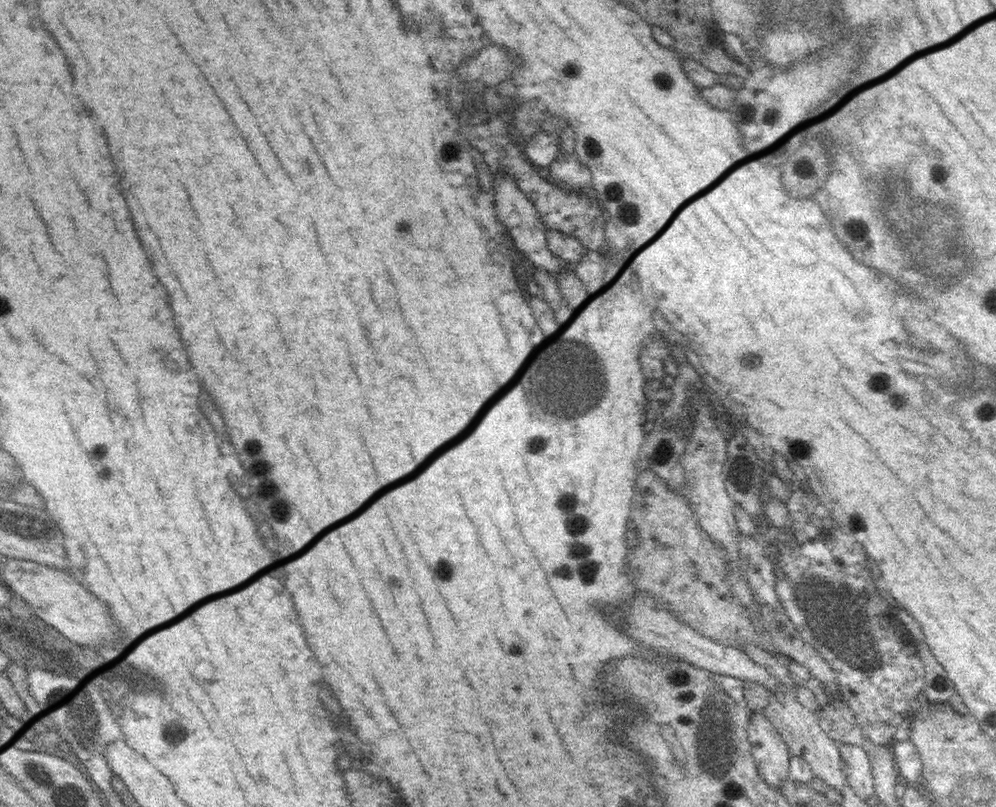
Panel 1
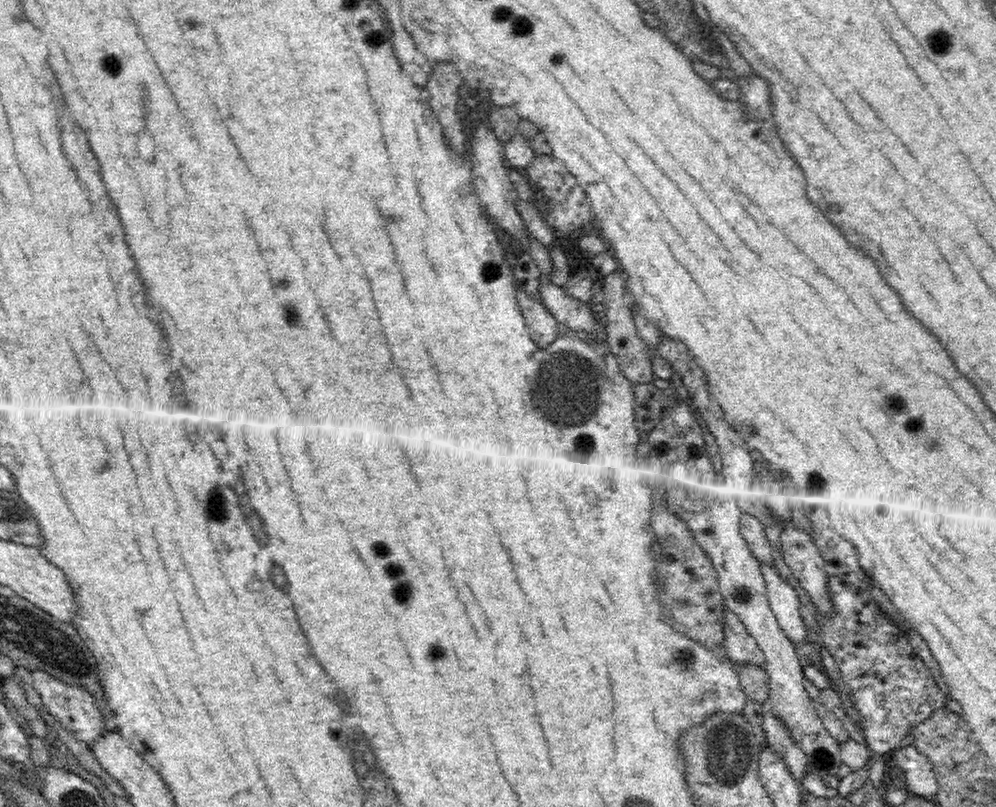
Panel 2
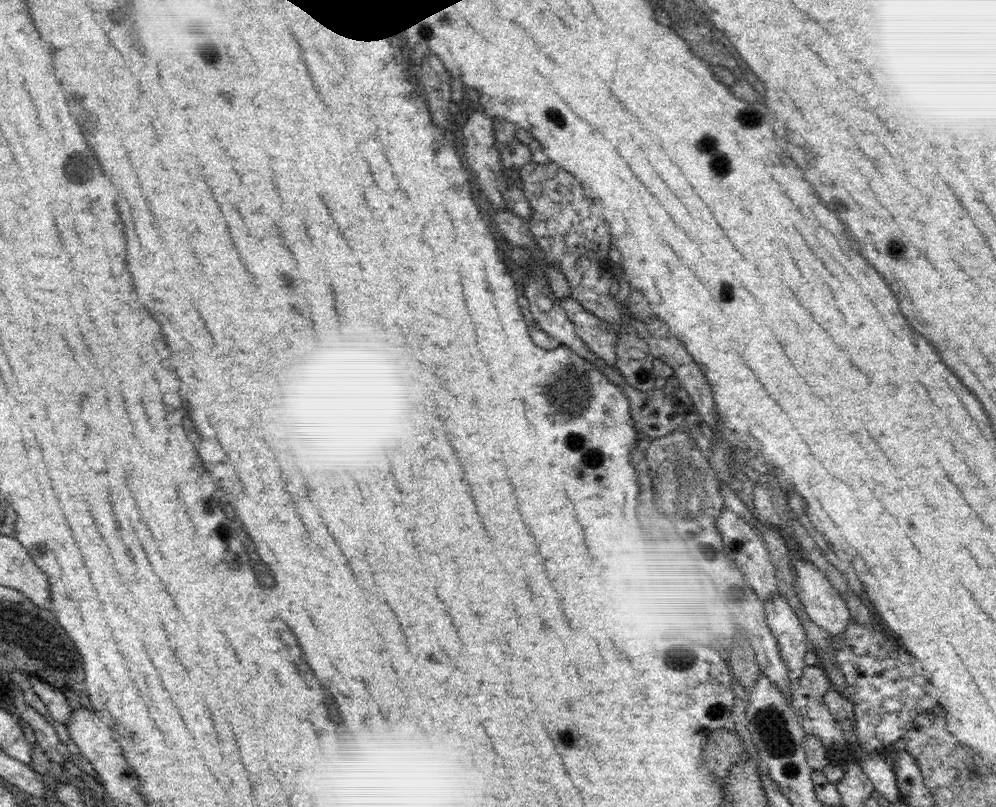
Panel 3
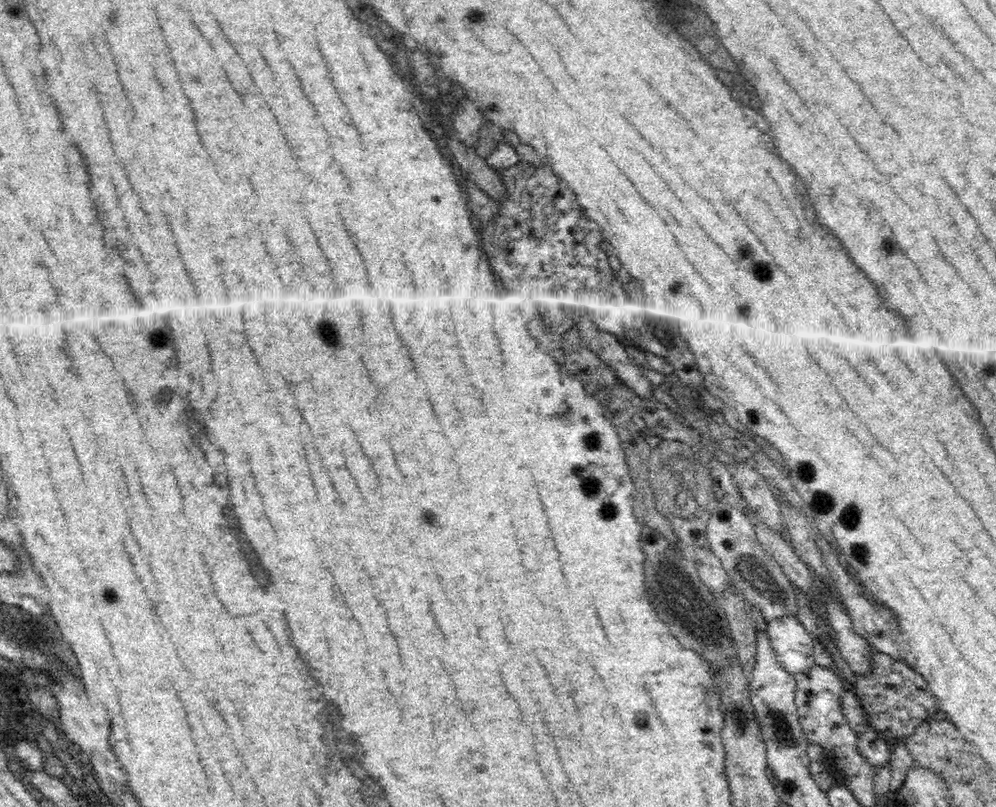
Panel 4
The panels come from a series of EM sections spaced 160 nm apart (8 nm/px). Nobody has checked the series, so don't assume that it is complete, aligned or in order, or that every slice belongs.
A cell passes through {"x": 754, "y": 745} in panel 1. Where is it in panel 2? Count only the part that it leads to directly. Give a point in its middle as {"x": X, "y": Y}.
{"x": 782, "y": 788}

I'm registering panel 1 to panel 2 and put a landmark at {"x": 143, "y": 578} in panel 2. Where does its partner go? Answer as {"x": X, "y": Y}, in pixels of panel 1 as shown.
{"x": 144, "y": 586}

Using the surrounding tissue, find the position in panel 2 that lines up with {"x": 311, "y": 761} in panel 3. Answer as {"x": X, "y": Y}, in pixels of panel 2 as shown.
{"x": 317, "y": 762}

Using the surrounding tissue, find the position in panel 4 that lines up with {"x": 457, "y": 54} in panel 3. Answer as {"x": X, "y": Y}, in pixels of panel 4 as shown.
{"x": 452, "y": 54}

